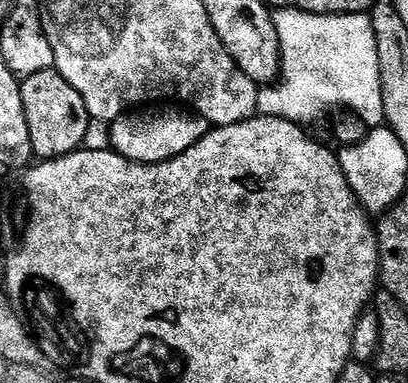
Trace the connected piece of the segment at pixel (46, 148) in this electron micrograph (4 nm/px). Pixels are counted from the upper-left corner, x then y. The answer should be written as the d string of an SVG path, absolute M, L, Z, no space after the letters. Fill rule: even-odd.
M57 70L33 73L21 83L21 101L25 105L25 121L29 125L31 150L40 160L60 159L80 150L91 131L93 120L85 101Z

